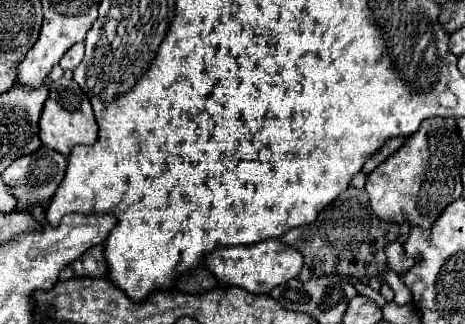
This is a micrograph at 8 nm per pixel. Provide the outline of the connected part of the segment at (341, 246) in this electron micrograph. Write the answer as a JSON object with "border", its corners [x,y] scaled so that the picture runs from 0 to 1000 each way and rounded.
{"border":[[[751,574],[682,667],[669,698],[639,698],[609,722],[604,741],[622,759],[639,759],[639,772],[656,796],[656,821],[643,846],[643,864],[669,864],[699,846],[742,846],[789,870],[794,858],[815,852],[815,833],[832,827],[824,759],[832,747],[854,741],[854,728],[858,691],[815,679],[794,630],[789,593]]]}

